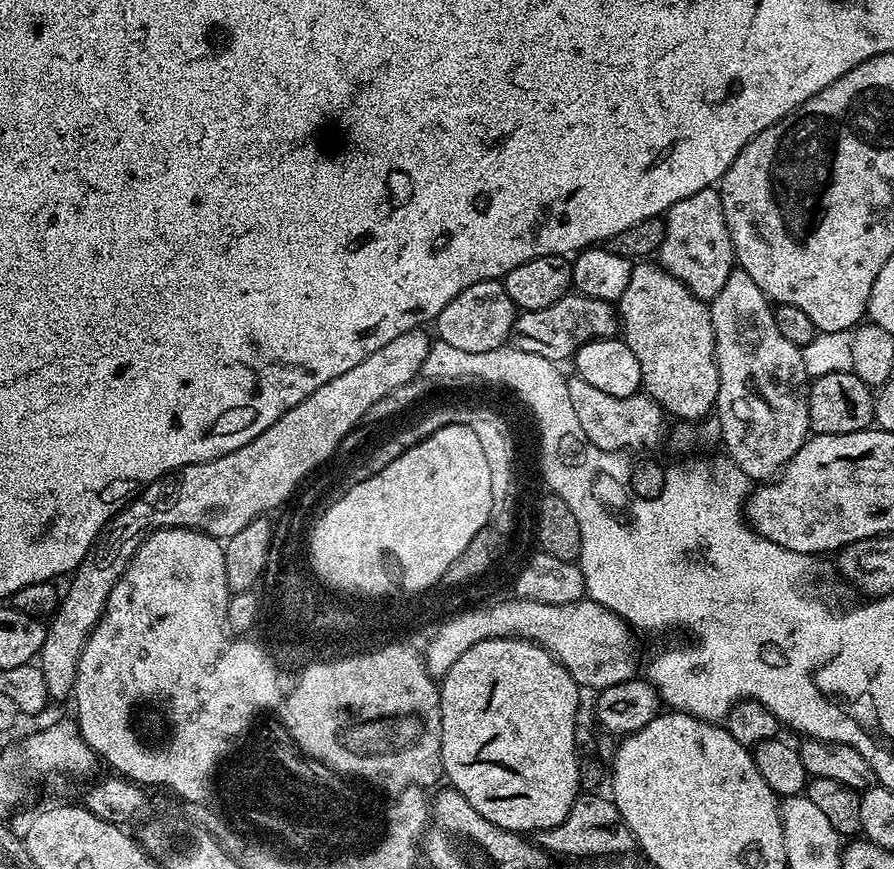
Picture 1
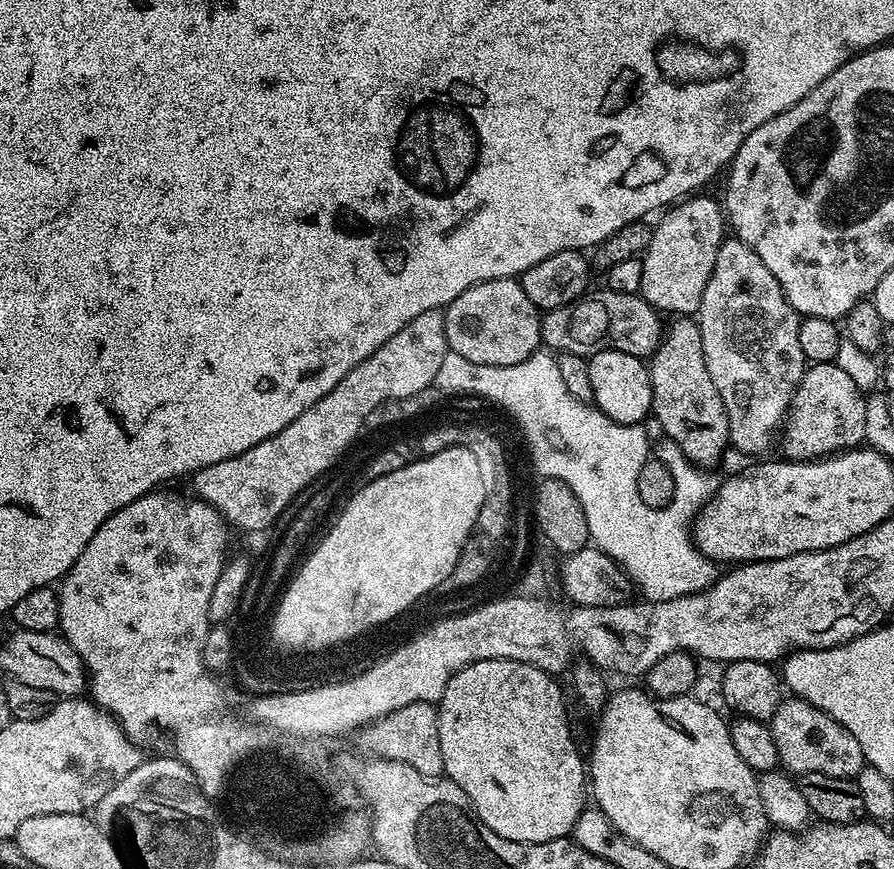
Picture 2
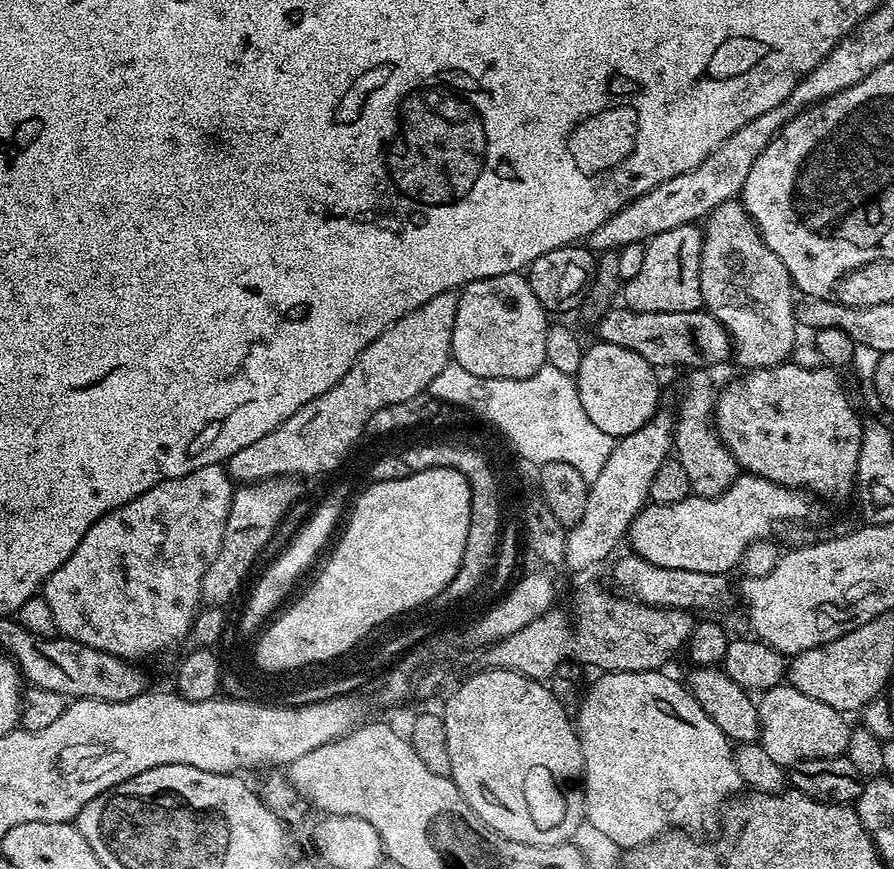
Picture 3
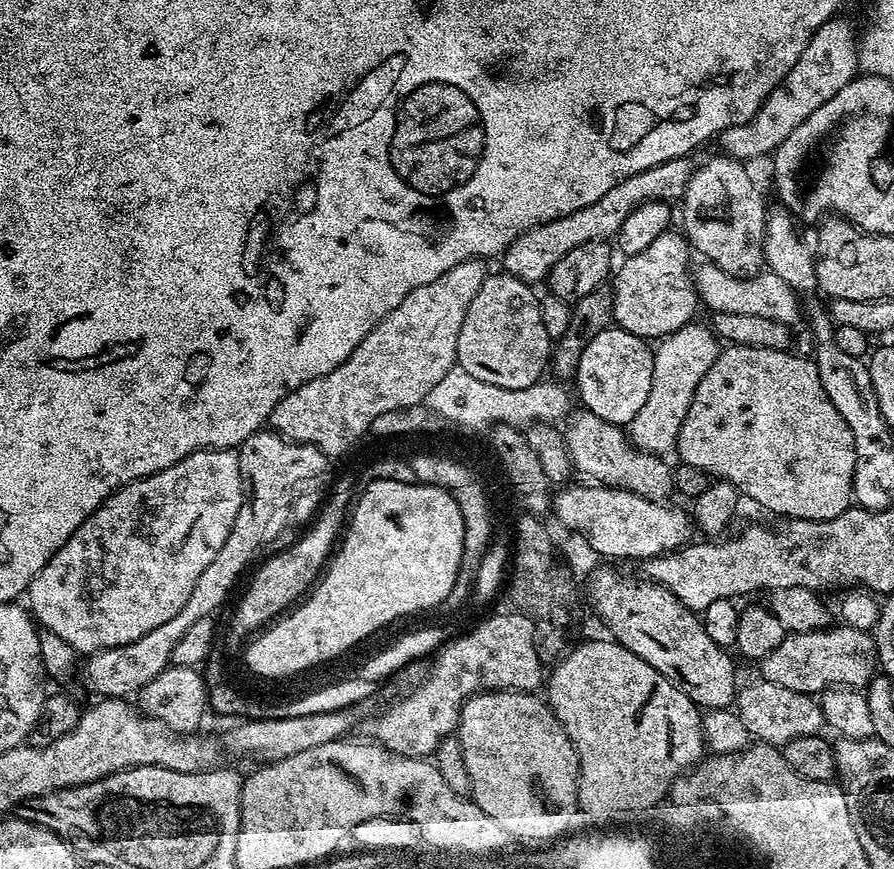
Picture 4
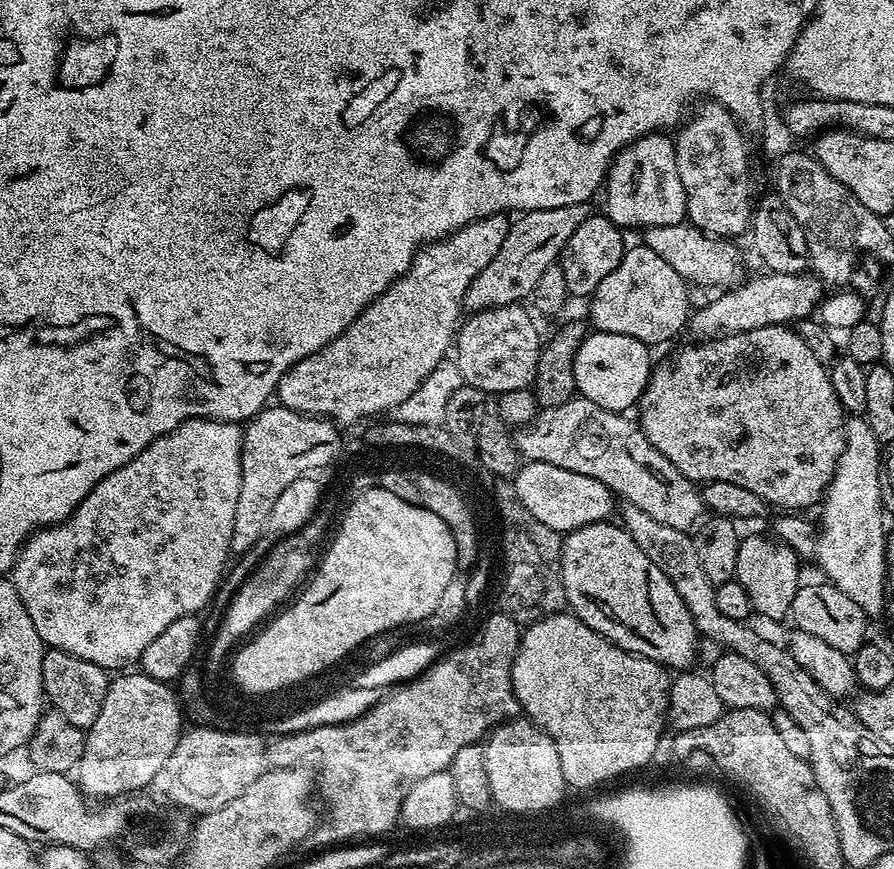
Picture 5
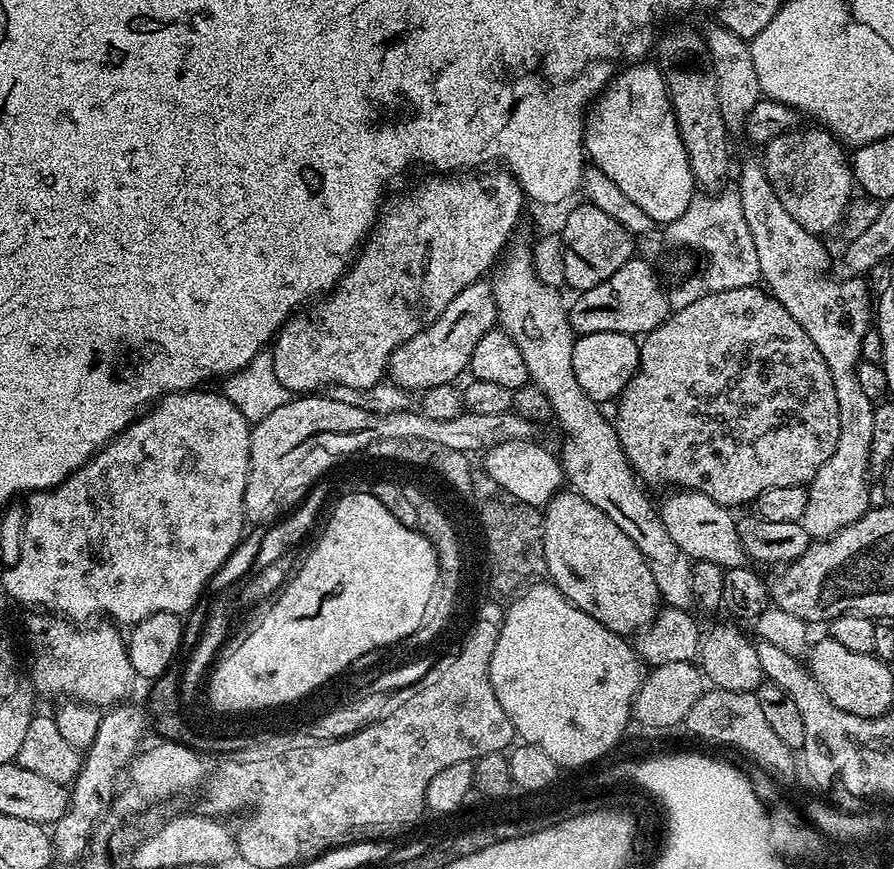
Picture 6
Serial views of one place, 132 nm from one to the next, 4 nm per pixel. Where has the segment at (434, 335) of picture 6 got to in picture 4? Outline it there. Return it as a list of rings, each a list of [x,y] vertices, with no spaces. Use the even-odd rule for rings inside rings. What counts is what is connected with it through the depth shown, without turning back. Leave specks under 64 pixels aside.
[[[688,158],[671,160],[665,164],[659,164],[656,168],[634,174],[618,186],[614,186],[610,194],[602,194],[598,202],[582,210],[574,210],[557,220],[551,220],[526,230],[511,244],[507,252],[503,253],[503,271],[525,282],[543,281],[556,263],[566,254],[570,254],[570,250],[574,250],[574,246],[582,246],[586,242],[595,240],[611,241],[619,232],[622,222],[626,222],[628,215],[645,201],[655,198],[663,198],[668,202],[679,201],[684,195],[688,180],[692,177],[694,171],[692,162]]]

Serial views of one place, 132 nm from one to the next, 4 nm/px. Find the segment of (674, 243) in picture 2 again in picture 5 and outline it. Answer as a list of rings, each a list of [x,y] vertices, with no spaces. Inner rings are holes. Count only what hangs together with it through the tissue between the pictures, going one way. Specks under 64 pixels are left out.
[[[643,246],[629,247],[622,262],[602,278],[591,294],[591,327],[597,332],[626,334],[649,346],[664,344],[680,331],[685,331],[690,319],[688,291],[689,285],[680,277],[678,270],[674,270],[670,262],[658,258],[654,250]]]

